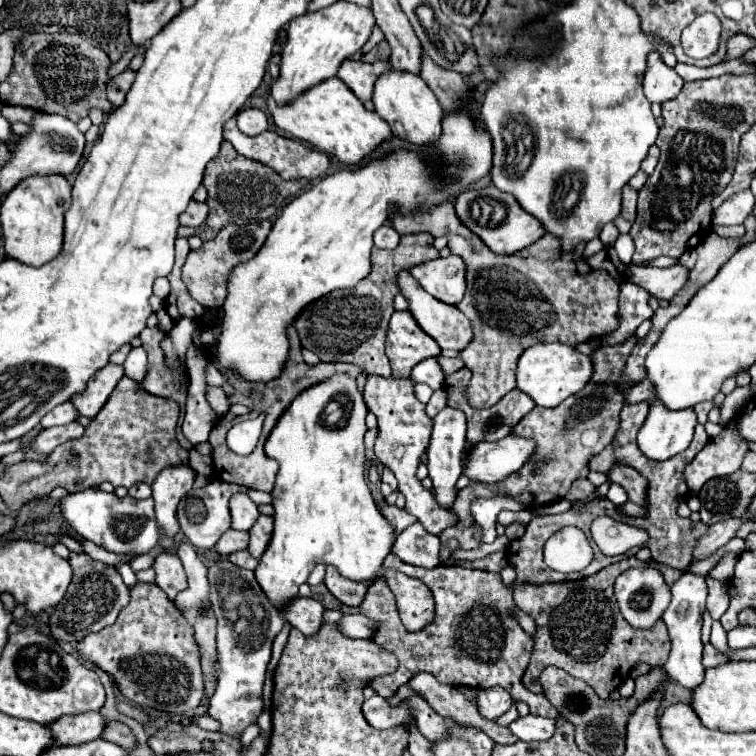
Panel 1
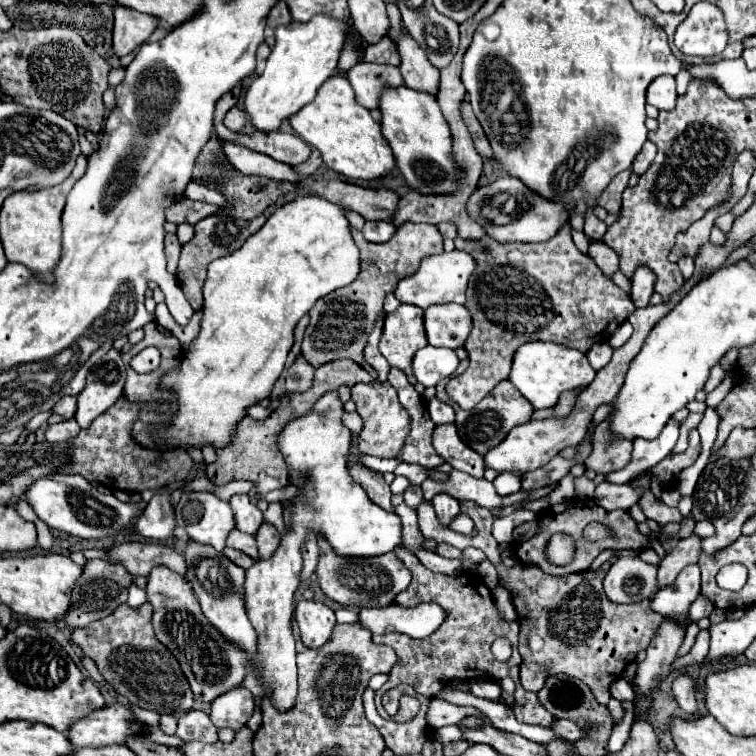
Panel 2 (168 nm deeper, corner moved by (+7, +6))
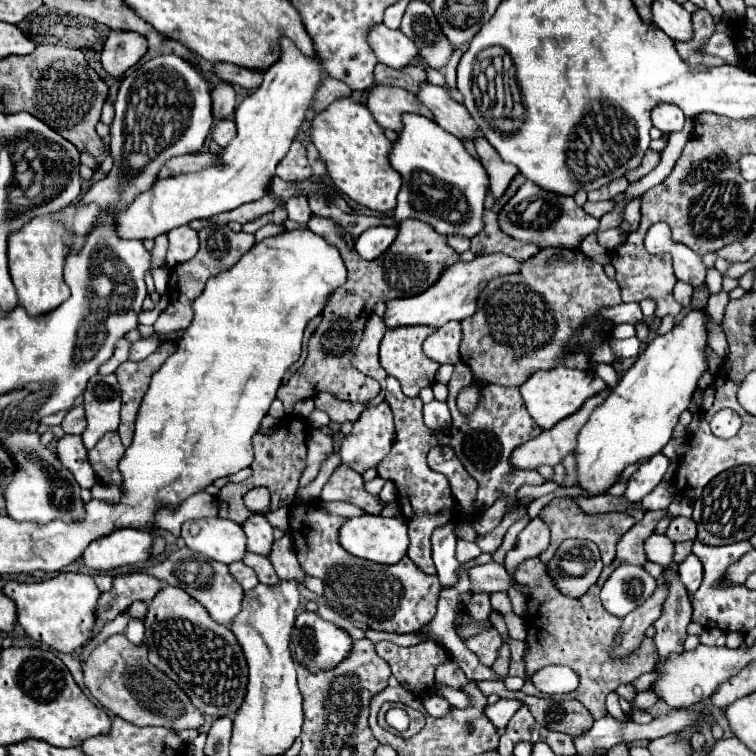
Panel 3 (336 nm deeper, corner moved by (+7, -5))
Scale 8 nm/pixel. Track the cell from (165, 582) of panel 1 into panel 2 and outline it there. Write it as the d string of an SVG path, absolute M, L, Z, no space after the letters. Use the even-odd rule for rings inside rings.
M153 566L147 578L147 600L153 604L153 628L157 640L161 640L173 656L177 656L195 698L211 702L229 688L235 688L245 678L247 660L239 648L225 644L221 634L209 624L199 608L199 600L193 594L189 582L167 566Z

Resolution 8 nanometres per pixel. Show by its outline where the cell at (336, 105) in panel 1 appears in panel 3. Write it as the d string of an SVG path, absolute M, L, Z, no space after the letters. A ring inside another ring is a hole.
M351 97L337 99L327 111L315 115L311 121L311 141L319 149L319 155L327 165L327 173L341 193L377 213L395 209L403 179L389 163L391 141L385 137L383 129L365 105L353 101Z

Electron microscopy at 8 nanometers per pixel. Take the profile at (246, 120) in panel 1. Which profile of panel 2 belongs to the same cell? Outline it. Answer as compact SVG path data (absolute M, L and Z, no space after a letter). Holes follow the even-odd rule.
M233 106L225 116L225 126L233 132L241 132L245 128L245 124L247 124L247 112L239 106Z

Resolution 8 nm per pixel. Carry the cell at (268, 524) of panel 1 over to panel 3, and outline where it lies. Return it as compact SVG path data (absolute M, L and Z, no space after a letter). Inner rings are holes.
M281 537L279 541L273 543L273 551L269 555L277 575L285 581L285 579L293 579L297 583L303 583L305 579L305 571L301 571L301 565L297 563L297 557L295 557L295 551L291 547L291 541L289 537Z

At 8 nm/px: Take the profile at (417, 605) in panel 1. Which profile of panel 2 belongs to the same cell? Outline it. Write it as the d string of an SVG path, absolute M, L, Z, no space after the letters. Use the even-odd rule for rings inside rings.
M319 538L317 544L321 550L319 564L317 564L319 586L325 592L325 596L329 596L339 604L357 606L357 608L389 606L393 602L393 596L407 590L407 586L411 584L411 572L397 560L393 552L385 556L373 556L373 558L343 558L343 556L337 556L329 548L329 544L325 544L325 540Z

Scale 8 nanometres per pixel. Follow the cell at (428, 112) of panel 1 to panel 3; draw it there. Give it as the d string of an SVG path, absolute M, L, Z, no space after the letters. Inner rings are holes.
M403 115L403 131L391 149L391 165L403 177L403 187L395 207L395 223L407 217L425 221L445 237L459 235L473 239L483 231L485 195L489 191L489 175L483 165L473 159L459 139L453 139L435 121L421 115ZM457 209L465 215L465 221L451 223L449 211Z

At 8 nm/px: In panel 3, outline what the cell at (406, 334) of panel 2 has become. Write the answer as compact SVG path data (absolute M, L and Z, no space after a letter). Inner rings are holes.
M397 327L393 331L387 331L383 341L381 341L381 349L379 349L381 367L387 371L387 375L399 379L401 389L407 397L417 397L423 387L429 387L435 383L433 379L435 379L435 373L439 369L439 363L425 357L423 349L421 349L423 341L433 331L437 331L437 329L435 327Z

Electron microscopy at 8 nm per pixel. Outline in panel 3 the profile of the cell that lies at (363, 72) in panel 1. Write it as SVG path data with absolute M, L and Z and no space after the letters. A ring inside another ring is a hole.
M375 85L371 89L367 109L373 113L373 117L383 129L391 129L395 133L403 129L401 115L405 113L417 113L427 119L433 119L433 113L423 103L419 103L419 99L413 93L387 85Z

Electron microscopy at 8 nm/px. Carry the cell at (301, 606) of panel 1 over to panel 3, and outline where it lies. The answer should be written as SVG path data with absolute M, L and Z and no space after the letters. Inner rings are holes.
M303 611L301 615L297 615L297 621L295 621L295 627L291 633L291 643L295 647L297 663L303 667L309 667L311 673L329 671L329 669L337 667L353 649L353 639L345 629L341 629L335 623L325 621L317 613L309 613L309 611Z

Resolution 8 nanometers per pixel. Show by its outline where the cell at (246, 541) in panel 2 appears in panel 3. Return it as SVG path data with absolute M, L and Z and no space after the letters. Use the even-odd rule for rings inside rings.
M245 553L245 559L243 559L245 565L249 565L257 577L259 577L259 583L265 583L265 585L277 585L279 583L279 577L271 565L269 559L265 559L263 555L253 555L253 553Z

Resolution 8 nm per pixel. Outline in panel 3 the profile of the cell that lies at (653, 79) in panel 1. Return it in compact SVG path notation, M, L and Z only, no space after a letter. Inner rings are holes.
M667 103L657 105L657 109L653 109L653 113L651 113L651 119L653 119L653 125L665 135L681 131L683 123L685 123L683 111L679 107L673 107Z

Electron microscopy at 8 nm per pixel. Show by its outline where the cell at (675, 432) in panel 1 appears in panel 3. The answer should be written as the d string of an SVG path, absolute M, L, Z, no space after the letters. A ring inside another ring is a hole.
M661 453L653 455L647 463L643 463L639 471L629 479L629 485L625 491L627 501L635 503L635 501L641 501L645 495L649 495L661 483L667 467L669 467L669 459Z

